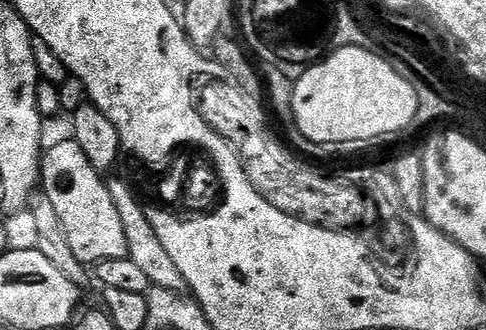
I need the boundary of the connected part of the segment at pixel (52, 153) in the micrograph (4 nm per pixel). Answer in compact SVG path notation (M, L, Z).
M66 139L43 153L43 193L54 204L55 212L66 232L72 254L86 267L96 267L107 259L123 259L127 251L127 235L123 235L123 219L115 207L113 189L105 186L106 178L91 163L77 142Z

